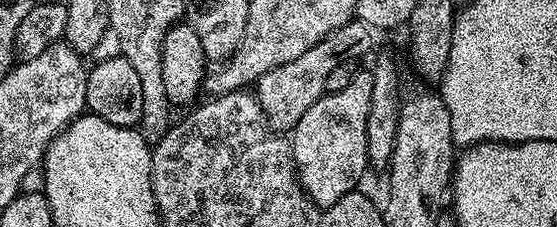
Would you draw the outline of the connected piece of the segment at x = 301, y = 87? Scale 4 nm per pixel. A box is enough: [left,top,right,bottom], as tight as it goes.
[255,21,374,131]

